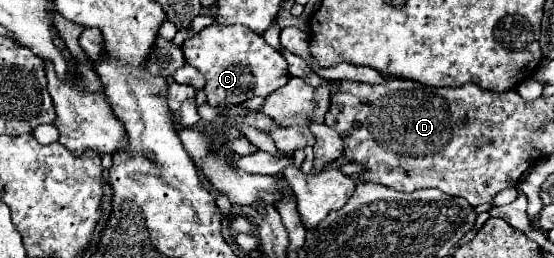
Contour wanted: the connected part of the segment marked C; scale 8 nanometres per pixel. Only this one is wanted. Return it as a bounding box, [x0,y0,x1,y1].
[183,24,289,106]

